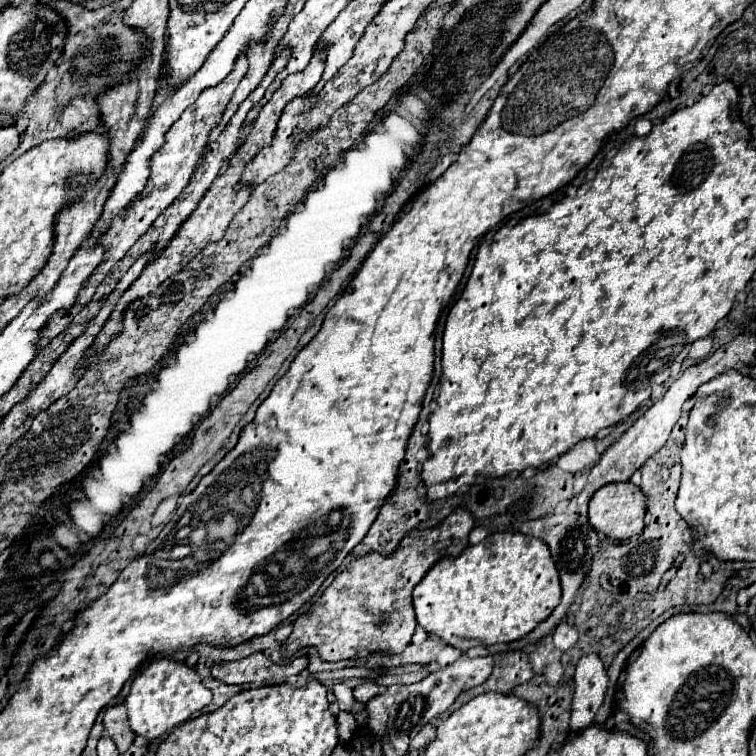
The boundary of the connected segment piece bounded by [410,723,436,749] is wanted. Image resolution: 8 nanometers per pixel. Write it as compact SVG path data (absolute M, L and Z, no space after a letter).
M426 725L412 741L410 741L410 749L422 749L422 747L426 747L430 741L434 741L434 737L436 737L436 729L434 729L434 725Z

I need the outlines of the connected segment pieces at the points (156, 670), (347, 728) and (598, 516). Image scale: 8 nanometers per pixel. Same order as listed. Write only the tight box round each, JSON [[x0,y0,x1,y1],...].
[[126,659,212,741],[336,711,353,743],[588,481,646,541]]

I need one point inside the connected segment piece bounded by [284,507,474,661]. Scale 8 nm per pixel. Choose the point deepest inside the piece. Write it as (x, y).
(370, 603)

